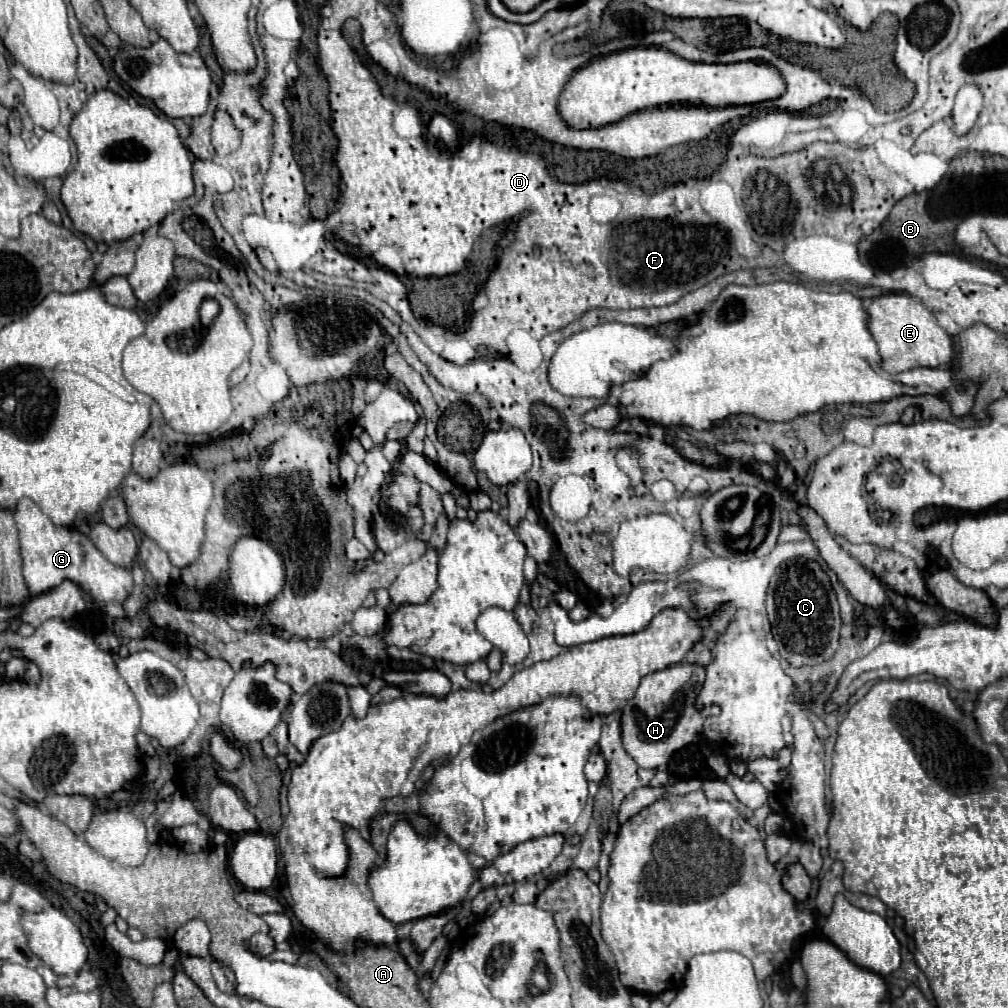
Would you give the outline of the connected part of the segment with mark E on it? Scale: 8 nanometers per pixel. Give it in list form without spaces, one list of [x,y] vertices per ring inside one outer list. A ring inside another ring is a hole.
[[[882,294],[870,302],[868,330],[878,344],[882,368],[886,372],[904,372],[912,368],[938,368],[954,360],[952,336],[936,324],[934,314],[908,294]]]

